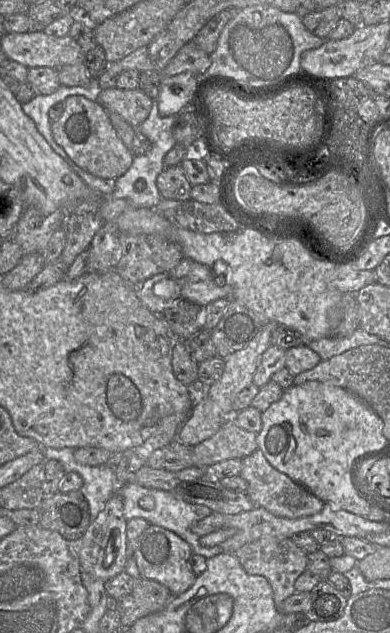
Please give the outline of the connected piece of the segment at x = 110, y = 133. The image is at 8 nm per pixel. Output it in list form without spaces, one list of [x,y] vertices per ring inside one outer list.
[[[69,96],[61,117],[51,123],[52,135],[76,165],[102,179],[117,179],[131,167],[134,155],[117,135],[105,108],[84,96]]]

